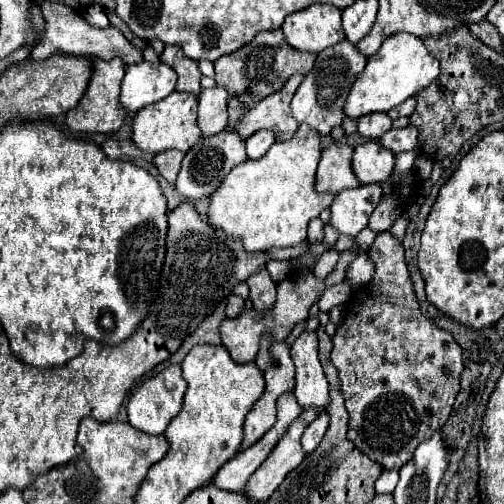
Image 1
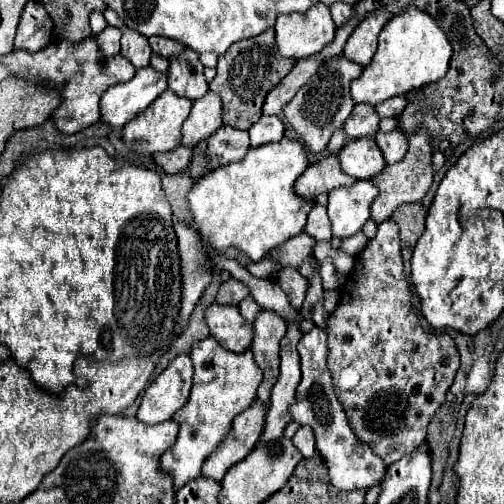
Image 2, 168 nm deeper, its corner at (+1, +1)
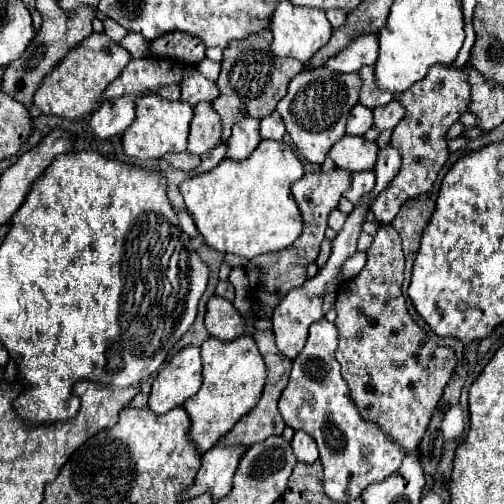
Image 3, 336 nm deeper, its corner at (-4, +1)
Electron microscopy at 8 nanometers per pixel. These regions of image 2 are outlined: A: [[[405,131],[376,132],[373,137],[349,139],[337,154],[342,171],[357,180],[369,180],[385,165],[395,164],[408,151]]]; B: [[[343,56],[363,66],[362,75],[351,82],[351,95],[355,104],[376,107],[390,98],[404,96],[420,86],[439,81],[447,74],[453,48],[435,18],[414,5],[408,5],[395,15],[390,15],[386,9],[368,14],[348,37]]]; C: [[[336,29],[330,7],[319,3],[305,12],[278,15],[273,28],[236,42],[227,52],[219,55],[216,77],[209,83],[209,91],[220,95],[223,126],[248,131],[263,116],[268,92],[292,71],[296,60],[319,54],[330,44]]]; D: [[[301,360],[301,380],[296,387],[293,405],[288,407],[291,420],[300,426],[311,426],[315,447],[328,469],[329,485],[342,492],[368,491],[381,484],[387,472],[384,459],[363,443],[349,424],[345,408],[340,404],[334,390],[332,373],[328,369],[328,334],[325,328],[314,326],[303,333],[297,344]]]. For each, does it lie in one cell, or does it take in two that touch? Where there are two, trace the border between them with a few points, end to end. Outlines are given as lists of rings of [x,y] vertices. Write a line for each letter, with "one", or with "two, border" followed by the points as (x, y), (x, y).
A: two, border (373, 137), (380, 151), (385, 164)
B: two, border (391, 15), (379, 31), (377, 46), (371, 60), (363, 67)
C: two, border (273, 28), (277, 50), (282, 55), (292, 57), (295, 60)
D: one

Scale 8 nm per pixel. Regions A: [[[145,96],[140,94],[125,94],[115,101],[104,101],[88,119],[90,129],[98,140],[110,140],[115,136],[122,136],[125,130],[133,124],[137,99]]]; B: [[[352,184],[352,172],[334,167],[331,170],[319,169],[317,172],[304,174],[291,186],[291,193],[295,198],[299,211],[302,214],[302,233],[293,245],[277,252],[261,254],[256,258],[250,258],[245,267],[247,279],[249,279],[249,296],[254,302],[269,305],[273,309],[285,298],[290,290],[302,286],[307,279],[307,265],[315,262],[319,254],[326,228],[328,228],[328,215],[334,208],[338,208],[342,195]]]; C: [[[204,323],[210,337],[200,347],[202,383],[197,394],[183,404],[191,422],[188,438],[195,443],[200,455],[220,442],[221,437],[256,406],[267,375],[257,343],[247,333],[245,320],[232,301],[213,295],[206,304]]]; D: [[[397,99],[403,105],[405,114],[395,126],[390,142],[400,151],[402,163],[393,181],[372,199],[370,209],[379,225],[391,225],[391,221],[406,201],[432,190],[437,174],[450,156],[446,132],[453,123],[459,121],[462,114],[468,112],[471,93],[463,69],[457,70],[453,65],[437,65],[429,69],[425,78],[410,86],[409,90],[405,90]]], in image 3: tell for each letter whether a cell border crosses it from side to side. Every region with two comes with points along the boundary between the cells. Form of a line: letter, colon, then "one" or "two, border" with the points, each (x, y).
A: one
B: one
C: two, border (247, 334), (239, 335), (228, 341), (223, 341), (214, 336), (210, 337)
D: one

